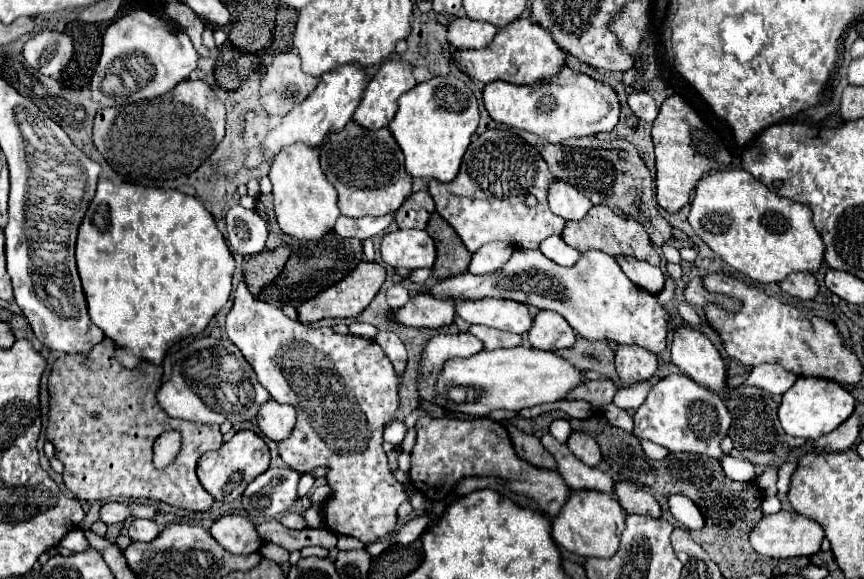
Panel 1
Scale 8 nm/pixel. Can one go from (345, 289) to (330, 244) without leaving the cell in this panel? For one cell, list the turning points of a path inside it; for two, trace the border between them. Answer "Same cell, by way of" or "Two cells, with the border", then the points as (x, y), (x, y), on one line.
Two cells, with the border (298, 309), (303, 303), (311, 300), (320, 292), (326, 291), (330, 286), (334, 286), (340, 280), (346, 279), (346, 276), (349, 276), (365, 261)

